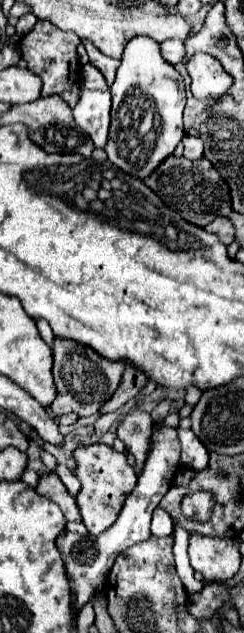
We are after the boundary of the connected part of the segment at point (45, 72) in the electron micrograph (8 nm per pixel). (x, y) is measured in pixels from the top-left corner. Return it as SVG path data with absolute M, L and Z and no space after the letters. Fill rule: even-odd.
M37 20L35 28L19 40L19 50L27 62L27 68L37 76L41 76L43 80L41 96L61 96L71 108L73 104L77 104L77 96L81 94L79 82L67 74L67 72L77 72L77 70L71 70L71 60L75 60L77 44L79 44L79 38L73 36L73 32L63 32L57 26L49 24L47 20Z

